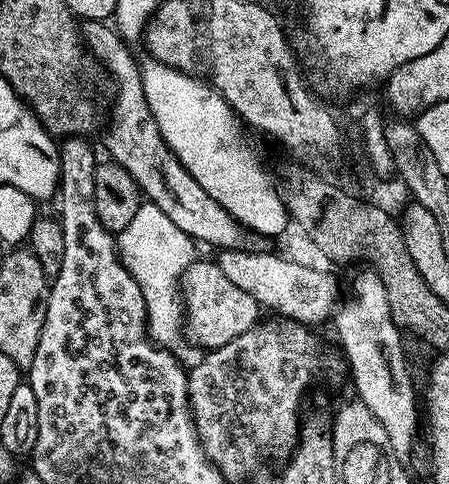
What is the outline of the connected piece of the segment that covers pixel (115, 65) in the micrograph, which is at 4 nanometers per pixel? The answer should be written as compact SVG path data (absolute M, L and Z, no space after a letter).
M104 21L85 22L82 27L82 38L85 48L91 54L93 51L100 58L101 65L112 74L112 79L116 82L116 100L112 103L112 124L109 125L108 136L104 139L104 147L108 150L107 158L111 162L122 165L122 169L126 169L126 173L130 173L130 177L134 177L143 198L147 202L149 199L152 202L149 204L155 210L166 213L166 217L170 217L172 224L178 225L181 235L187 235L189 240L199 241L201 244L203 244L202 242L209 243L210 246L216 247L215 249L239 248L243 244L241 242L244 235L246 236L245 228L240 226L240 222L235 219L229 208L221 205L219 200L210 197L210 193L206 189L202 189L202 185L181 165L167 141L160 135L158 125L150 113L150 105L146 101L141 64L139 62L136 64L131 49L124 44L127 42Z

